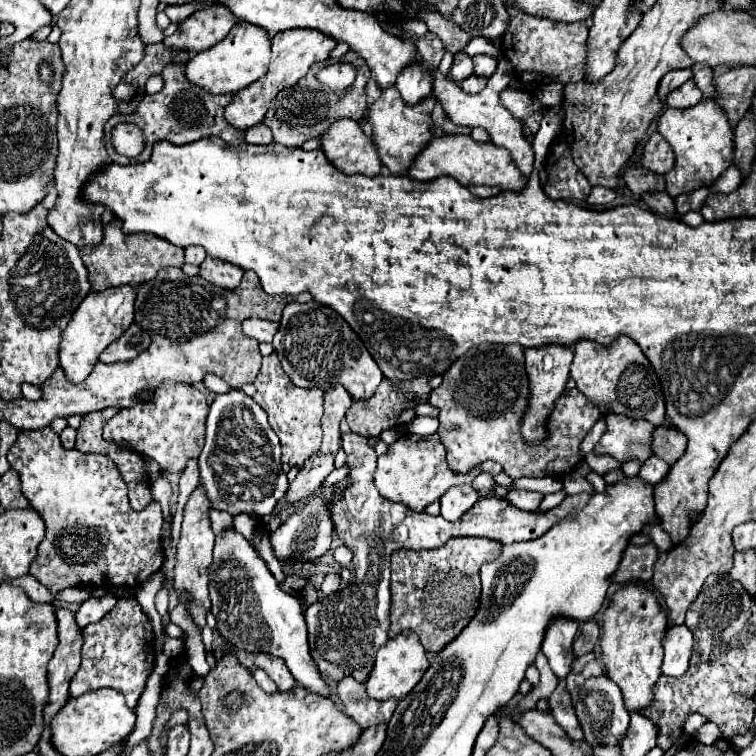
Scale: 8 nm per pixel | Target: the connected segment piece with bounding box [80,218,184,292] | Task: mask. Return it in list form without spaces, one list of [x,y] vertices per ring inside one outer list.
[[[114,218],[108,226],[104,226],[104,240],[98,246],[86,246],[80,250],[82,262],[88,270],[88,280],[94,292],[106,290],[110,286],[138,286],[156,278],[158,270],[168,266],[182,266],[184,264],[184,248],[178,248],[154,234],[137,233],[124,234],[120,228],[120,220]]]

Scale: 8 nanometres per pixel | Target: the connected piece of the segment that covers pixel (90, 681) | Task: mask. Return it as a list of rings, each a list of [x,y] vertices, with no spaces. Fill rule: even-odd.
[[[120,596],[112,612],[102,620],[82,630],[82,666],[70,682],[70,696],[82,696],[90,690],[114,688],[126,696],[128,706],[134,710],[144,690],[146,678],[154,668],[154,634],[148,616],[134,596]]]

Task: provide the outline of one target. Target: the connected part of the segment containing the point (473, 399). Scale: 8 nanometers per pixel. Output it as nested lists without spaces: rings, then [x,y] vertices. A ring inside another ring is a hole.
[[[518,344],[470,348],[454,362],[444,374],[442,384],[428,396],[428,404],[438,408],[438,436],[446,448],[450,470],[466,474],[486,460],[496,460],[512,480],[522,476],[542,478],[570,474],[576,462],[582,460],[578,446],[594,426],[592,414],[594,420],[600,420],[600,410],[578,390],[566,390],[548,420],[548,438],[538,446],[530,446],[520,436],[520,416],[526,410],[526,400],[528,378],[524,370],[524,348]]]

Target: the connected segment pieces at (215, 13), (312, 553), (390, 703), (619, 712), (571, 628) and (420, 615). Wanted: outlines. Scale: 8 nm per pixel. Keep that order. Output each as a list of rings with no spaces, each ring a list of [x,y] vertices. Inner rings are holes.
[[[212,4],[208,8],[202,8],[190,14],[178,26],[176,34],[172,34],[170,38],[164,38],[164,44],[168,48],[186,50],[190,56],[194,56],[222,42],[232,30],[234,22],[236,22],[236,16],[226,6]]]
[[[320,490],[310,498],[298,512],[294,512],[274,534],[270,534],[270,542],[274,546],[276,558],[290,558],[290,560],[318,560],[330,548],[332,536],[332,522],[326,512],[328,498],[320,494]]]
[[[350,676],[336,682],[336,694],[344,704],[344,714],[348,714],[362,730],[366,730],[368,726],[376,726],[380,722],[390,722],[392,712],[398,704],[398,700],[372,700],[366,694],[364,684]]]
[[[608,676],[588,678],[582,686],[578,686],[572,692],[572,704],[574,704],[576,716],[580,720],[580,726],[584,730],[584,740],[588,744],[618,746],[622,742],[622,736],[626,736],[626,728],[630,724],[630,714],[624,708],[620,688]]]
[[[554,620],[550,628],[546,628],[546,640],[542,640],[542,652],[546,654],[550,667],[559,679],[565,678],[571,669],[572,642],[578,632],[578,624],[570,624],[570,620]]]
[[[452,538],[436,550],[392,552],[392,608],[388,636],[394,638],[412,630],[428,652],[440,652],[474,618],[482,592],[480,568],[482,564],[496,560],[498,552],[502,552],[502,544],[486,538]]]

